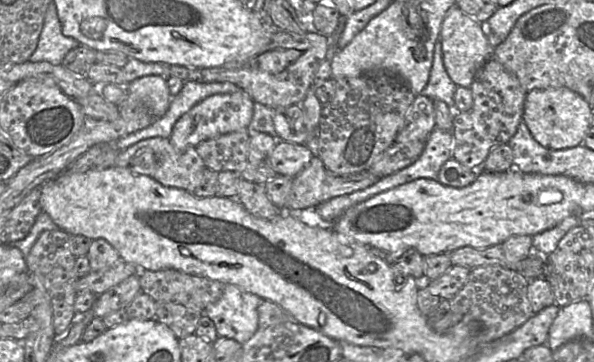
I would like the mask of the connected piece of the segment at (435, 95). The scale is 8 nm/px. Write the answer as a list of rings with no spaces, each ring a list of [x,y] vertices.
[[[439,36],[434,48],[433,62],[430,70],[429,80],[427,87],[423,90],[423,94],[432,101],[443,101],[455,115],[456,109],[454,94],[456,88],[457,85],[451,80],[444,67],[441,41]]]

